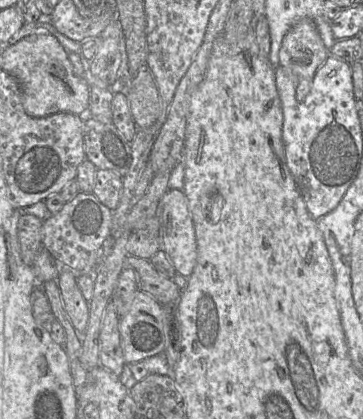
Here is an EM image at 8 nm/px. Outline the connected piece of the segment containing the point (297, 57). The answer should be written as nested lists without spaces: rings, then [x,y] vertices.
[[[310,18],[298,20],[285,34],[278,53],[279,67],[287,69],[297,78],[296,98],[299,101],[303,101],[310,92],[316,71],[329,55],[329,49],[324,45],[316,24]]]

